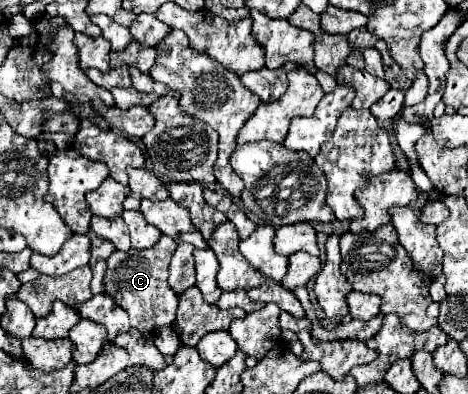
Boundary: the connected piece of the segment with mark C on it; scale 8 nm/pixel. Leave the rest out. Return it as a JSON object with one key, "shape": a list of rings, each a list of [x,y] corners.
{"shape":[[[163,234],[153,248],[137,250],[133,254],[133,260],[119,260],[117,250],[109,256],[103,286],[105,286],[105,292],[113,298],[113,302],[117,302],[117,306],[121,306],[129,314],[133,328],[151,332],[175,320],[179,298],[167,284],[167,268],[175,248],[177,248],[175,240]]]}

